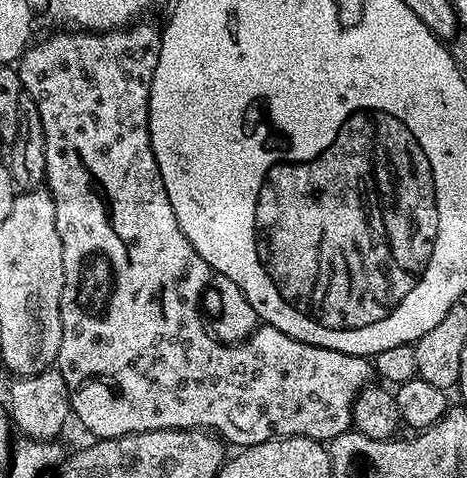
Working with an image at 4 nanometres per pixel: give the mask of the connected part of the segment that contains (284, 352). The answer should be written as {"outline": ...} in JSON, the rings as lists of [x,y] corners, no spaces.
{"outline":[[[132,23],[122,29],[106,31],[63,31],[44,41],[36,40],[27,46],[17,62],[19,78],[26,93],[37,103],[41,115],[41,127],[45,131],[45,188],[51,194],[55,208],[55,223],[59,243],[63,248],[63,294],[61,295],[61,347],[57,368],[65,379],[69,391],[71,412],[95,439],[124,437],[130,433],[144,433],[158,429],[198,429],[218,435],[228,446],[246,447],[260,445],[274,437],[308,437],[314,441],[329,443],[337,435],[352,428],[351,405],[366,385],[372,384],[373,365],[366,357],[349,355],[336,349],[306,345],[285,331],[263,323],[254,333],[248,333],[242,341],[219,341],[207,328],[201,312],[203,288],[207,286],[209,270],[205,259],[197,255],[193,243],[185,239],[185,231],[173,215],[173,203],[165,191],[157,159],[153,155],[149,135],[149,91],[153,71],[157,67],[157,55],[161,51],[161,33],[151,25]]]}

